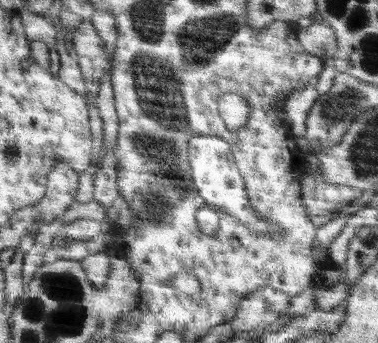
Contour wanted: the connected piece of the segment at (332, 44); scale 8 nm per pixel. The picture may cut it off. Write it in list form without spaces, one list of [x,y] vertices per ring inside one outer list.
[[[316,20],[301,25],[300,32],[297,32],[297,40],[301,41],[305,52],[323,57],[327,62],[332,60],[338,51],[334,30],[331,26]]]

